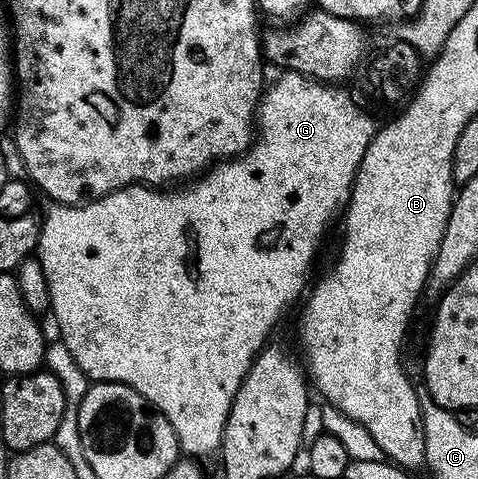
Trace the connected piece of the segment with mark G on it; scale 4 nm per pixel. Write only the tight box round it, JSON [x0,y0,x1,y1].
[37,71,377,457]

